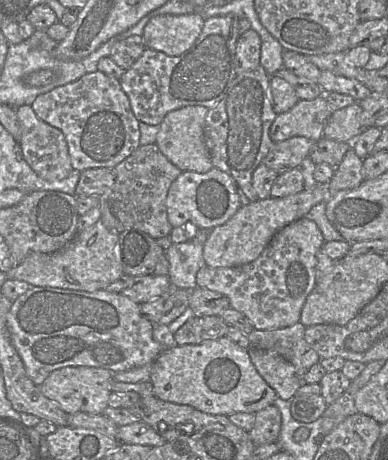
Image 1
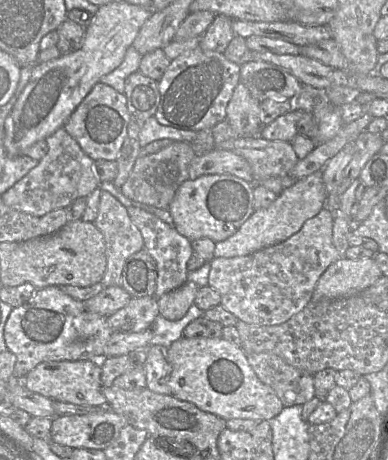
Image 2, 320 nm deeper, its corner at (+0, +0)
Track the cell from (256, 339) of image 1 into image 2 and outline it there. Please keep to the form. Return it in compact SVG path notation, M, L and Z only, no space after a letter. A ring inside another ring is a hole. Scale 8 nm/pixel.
M273 353L246 355L258 378L274 390L283 407L303 405L315 397L312 374L288 364Z

